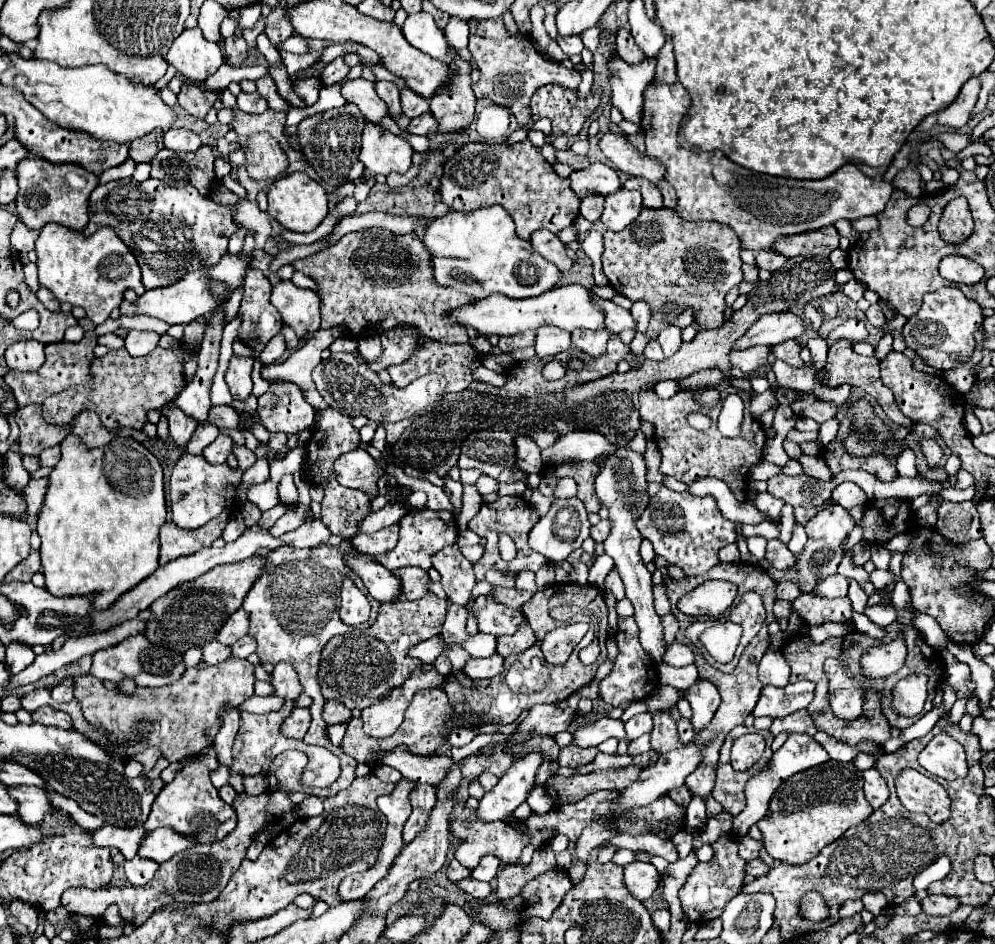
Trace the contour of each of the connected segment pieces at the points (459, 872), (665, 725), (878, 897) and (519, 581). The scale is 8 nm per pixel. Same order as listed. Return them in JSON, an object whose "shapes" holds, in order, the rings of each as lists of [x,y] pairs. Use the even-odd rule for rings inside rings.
{"shapes":[[[[455,858],[449,862],[449,866],[447,866],[447,876],[449,876],[449,880],[451,882],[459,882],[461,878],[467,878],[471,872],[465,868],[465,866],[461,866]]],[[[667,710],[655,712],[655,728],[651,732],[651,746],[657,754],[665,754],[669,750],[675,750],[681,746],[679,738],[677,738],[677,724],[671,718],[671,714]]],[[[865,894],[865,896],[861,898],[861,902],[863,902],[863,906],[865,906],[873,916],[877,916],[877,914],[887,906],[887,900],[885,900],[883,894]]],[[[529,570],[520,571],[516,578],[515,588],[520,590],[528,590],[535,594],[537,592],[535,584],[535,574]]]]}

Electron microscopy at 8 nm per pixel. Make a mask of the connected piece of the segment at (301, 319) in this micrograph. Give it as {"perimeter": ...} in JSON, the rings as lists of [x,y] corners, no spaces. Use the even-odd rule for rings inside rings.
{"perimeter":[[[291,280],[273,286],[271,304],[301,338],[319,330],[319,296],[313,290],[297,288]]]}

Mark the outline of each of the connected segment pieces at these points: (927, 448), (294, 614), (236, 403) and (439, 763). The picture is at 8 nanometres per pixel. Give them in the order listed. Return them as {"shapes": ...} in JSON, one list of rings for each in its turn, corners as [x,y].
{"shapes":[[[[921,440],[921,448],[923,448],[925,456],[927,456],[929,466],[939,464],[939,458],[943,456],[943,452],[941,452],[941,448],[939,448],[939,444],[935,440]]],[[[349,540],[341,542],[339,546],[321,546],[311,550],[299,550],[293,546],[281,546],[279,550],[267,556],[263,574],[251,586],[249,594],[245,596],[245,612],[249,612],[249,634],[257,642],[257,656],[261,662],[275,662],[285,660],[293,664],[295,672],[299,674],[299,682],[303,692],[313,698],[311,710],[311,728],[305,734],[305,744],[325,746],[327,750],[339,757],[341,761],[341,774],[337,782],[329,788],[309,788],[301,784],[301,774],[307,766],[307,756],[297,750],[289,750],[279,754],[269,770],[269,788],[271,790],[287,790],[287,792],[305,792],[324,799],[335,795],[335,792],[347,789],[356,778],[355,769],[357,761],[346,755],[340,747],[333,746],[327,738],[327,722],[323,722],[323,702],[319,680],[317,680],[317,666],[321,660],[323,646],[331,640],[331,636],[339,634],[339,570],[343,574],[357,578],[357,574],[347,566],[345,556],[365,556],[359,554]]],[[[250,395],[245,401],[234,400],[230,407],[234,410],[245,411],[250,414],[255,414],[258,405],[258,398]]],[[[397,746],[387,754],[379,754],[379,762],[397,768],[403,774],[403,778],[411,778],[411,782],[433,784],[433,786],[437,786],[445,778],[447,768],[453,764],[449,756],[437,756],[437,754],[415,756],[407,754],[403,746]]]]}

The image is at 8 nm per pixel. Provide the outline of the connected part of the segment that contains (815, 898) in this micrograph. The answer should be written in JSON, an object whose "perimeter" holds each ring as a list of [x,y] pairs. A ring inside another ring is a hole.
{"perimeter":[[[809,891],[801,898],[801,910],[806,919],[817,922],[828,916],[827,905],[817,891]]]}

